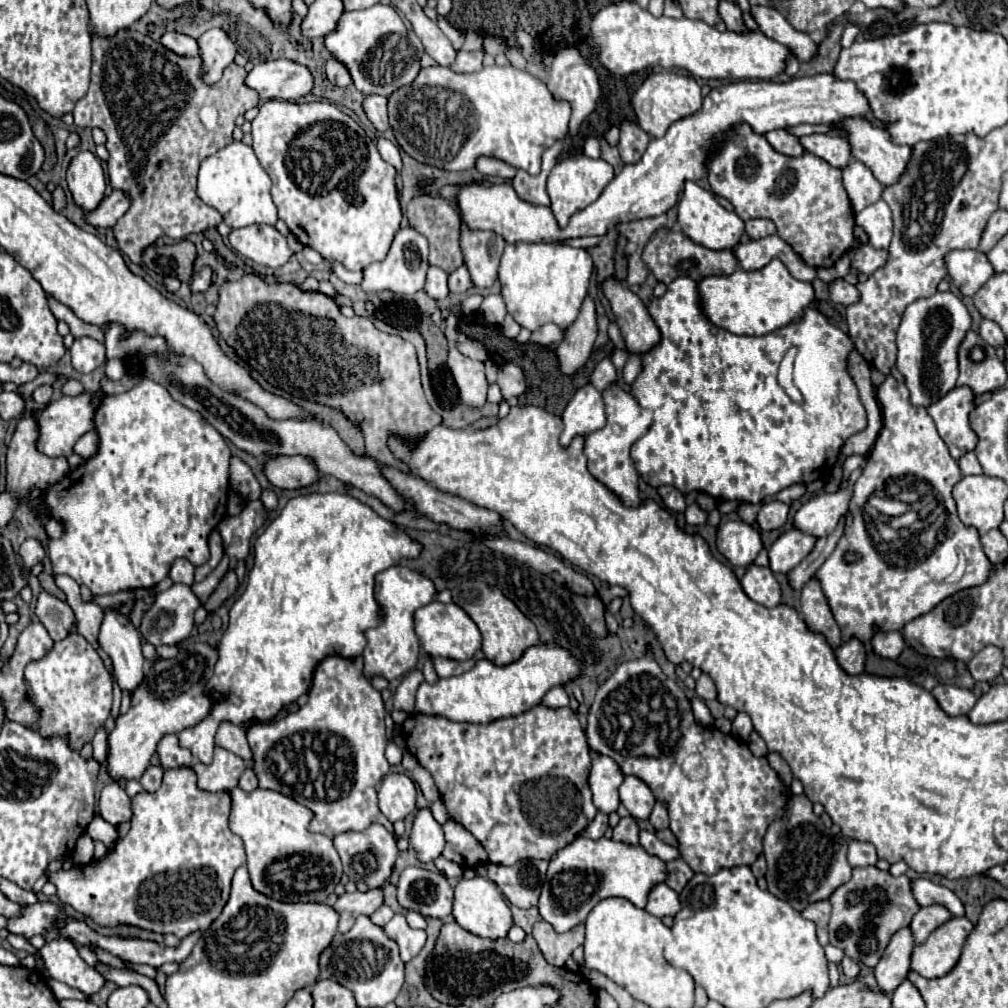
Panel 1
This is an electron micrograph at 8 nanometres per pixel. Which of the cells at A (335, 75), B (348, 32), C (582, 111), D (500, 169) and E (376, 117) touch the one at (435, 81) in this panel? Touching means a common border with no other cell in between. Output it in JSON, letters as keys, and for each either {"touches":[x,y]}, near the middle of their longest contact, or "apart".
{"A":"apart","B":{"touches":[406,85]},"C":{"touches":[561,100]},"D":{"touches":[493,157]},"E":{"touches":[388,114]}}

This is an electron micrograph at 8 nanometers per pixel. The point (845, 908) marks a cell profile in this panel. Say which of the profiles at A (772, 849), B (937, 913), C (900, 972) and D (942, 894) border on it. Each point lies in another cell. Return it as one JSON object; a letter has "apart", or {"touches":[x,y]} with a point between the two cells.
{"A":{"touches":[841,884]},"B":{"touches":[913,916]},"C":{"touches":[887,945]},"D":{"touches":[913,894]}}

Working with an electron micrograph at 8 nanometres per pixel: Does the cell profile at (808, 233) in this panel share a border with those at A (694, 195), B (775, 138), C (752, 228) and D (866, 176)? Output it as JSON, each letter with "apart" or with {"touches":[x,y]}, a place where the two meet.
{"A":{"touches":[738,215]},"B":{"touches":[779,152]},"C":{"touches":[767,219]},"D":{"touches":[846,191]}}

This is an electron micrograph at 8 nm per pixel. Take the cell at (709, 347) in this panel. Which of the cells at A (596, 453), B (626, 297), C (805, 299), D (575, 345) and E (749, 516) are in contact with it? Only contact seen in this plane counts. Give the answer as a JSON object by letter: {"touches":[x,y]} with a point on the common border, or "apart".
{"A":{"touches":[642,435]},"B":{"touches":[657,329]},"C":{"touches":[736,333]},"D":"apart","E":{"touches":[750,503]}}

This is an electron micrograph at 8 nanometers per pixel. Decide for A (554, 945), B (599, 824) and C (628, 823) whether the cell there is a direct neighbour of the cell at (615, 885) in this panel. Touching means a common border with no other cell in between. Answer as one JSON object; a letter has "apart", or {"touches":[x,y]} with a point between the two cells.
{"A":{"touches":[557,930]},"B":{"touches":[591,837]},"C":{"touches":[623,842]}}

